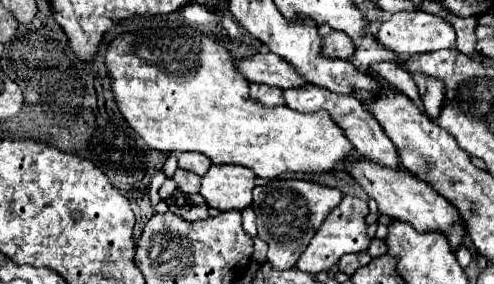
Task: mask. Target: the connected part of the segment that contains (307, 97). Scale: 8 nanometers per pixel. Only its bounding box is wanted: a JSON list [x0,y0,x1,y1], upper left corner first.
[284,83,326,113]

